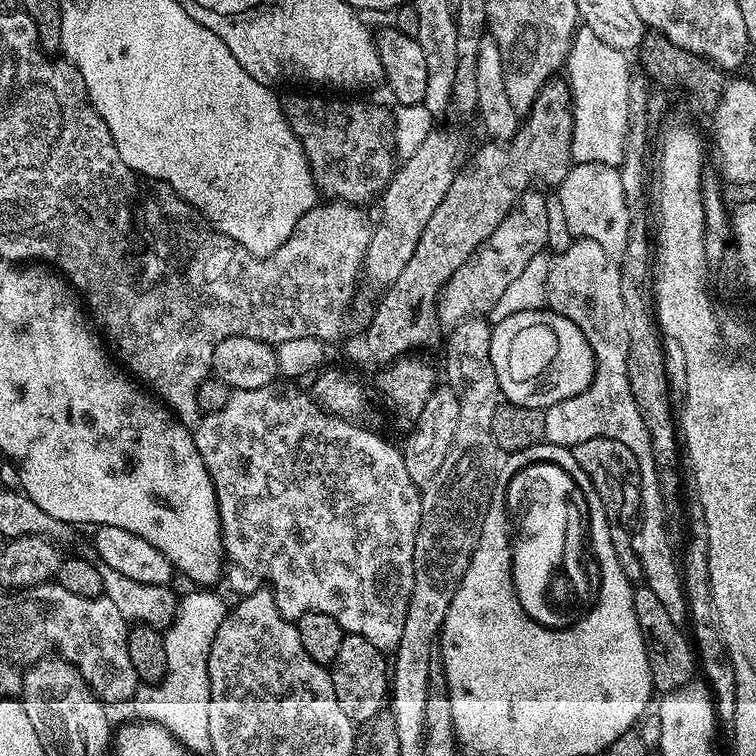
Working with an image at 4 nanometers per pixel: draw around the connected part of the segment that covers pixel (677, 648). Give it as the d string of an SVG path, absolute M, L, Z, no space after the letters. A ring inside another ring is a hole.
M640 586L635 589L634 614L638 618L638 626L642 630L644 644L648 647L648 661L650 662L650 674L652 675L652 687L657 693L663 694L673 692L682 686L693 683L692 676L698 672L698 656L694 651L694 644L691 639L684 637L684 628L670 618L666 606L654 590L647 586Z

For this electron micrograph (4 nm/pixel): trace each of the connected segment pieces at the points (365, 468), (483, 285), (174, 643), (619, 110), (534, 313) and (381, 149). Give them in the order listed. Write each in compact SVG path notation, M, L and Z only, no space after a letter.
M273 382L266 386L262 386L258 390L233 390L230 394L230 398L226 402L226 406L222 406L222 410L214 410L213 412L201 415L200 424L194 429L198 454L202 454L202 462L210 474L212 485L216 491L216 505L218 506L218 514L220 515L220 533L222 534L222 542L224 543L223 579L226 581L226 584L228 580L229 586L232 587L234 591L240 592L236 594L255 592L257 588L263 588L267 585L271 591L272 597L276 599L278 610L290 621L295 622L300 620L302 614L306 614L307 612L330 614L330 618L334 618L338 622L338 626L344 628L345 633L366 638L366 642L374 642L374 646L378 646L381 650L395 650L402 638L402 628L406 626L406 610L410 610L410 594L414 590L414 538L418 534L418 522L420 521L421 489L410 478L410 474L406 470L403 451L401 451L397 445L395 448L390 441L383 440L378 433L371 432L368 428L358 428L357 423L350 420L344 420L340 416L335 416L332 412L324 411L309 393L307 396L302 389L295 388L292 384L295 383Z
M529 190L520 197L510 214L498 222L498 230L490 234L488 243L466 258L466 262L462 262L446 282L438 305L438 320L443 327L445 324L445 329L454 329L462 322L488 314L509 289L510 282L518 278L535 255L547 249L546 196L543 191L536 191L540 190Z
M192 590L188 597L179 601L176 617L164 632L166 642L166 674L159 684L141 686L137 688L136 695L132 697L130 706L140 710L147 723L157 724L166 730L194 754L211 753L210 746L210 678L208 677L208 659L210 646L214 646L214 634L218 634L218 626L222 626L224 615L229 612L229 605L224 605L220 596L215 596L212 590Z
M581 27L573 36L566 61L566 83L572 91L572 159L575 163L622 164L632 72L628 60L625 53L606 46L594 30Z
M547 307L511 314L504 321L496 322L490 338L490 362L494 366L500 396L507 403L541 410L553 408L558 402L585 392L596 373L596 359L582 330L578 330L570 318L562 318L562 314Z
M316 94L320 96L284 96L282 103L284 105L284 117L286 118L286 122L290 126L290 130L294 130L294 134L298 138L298 142L302 146L302 150L306 154L306 158L308 159L308 165L310 166L310 170L312 171L312 177L314 178L314 182L316 183L317 193L321 197L327 198L332 202L339 202L342 204L355 204L357 206L368 206L368 203L375 201L377 197L383 193L386 185L391 182L392 174L396 171L398 167L398 160L395 160L392 157L392 148L388 145L388 127L391 126L392 120L388 117L388 112L383 108L380 104L367 104L364 101L364 98L340 98L344 100L327 100L327 95L324 94Z

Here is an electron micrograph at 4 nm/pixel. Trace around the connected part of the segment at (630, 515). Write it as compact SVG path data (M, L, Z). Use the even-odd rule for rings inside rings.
M590 438L590 442L577 444L572 449L572 457L578 466L582 466L582 470L586 470L586 478L590 478L594 490L598 490L598 498L602 498L606 522L610 526L610 542L614 542L614 554L618 554L618 562L622 562L622 570L626 570L626 578L633 582L643 581L644 571L640 555L636 553L633 532L641 515L640 500L636 497L635 461L627 448L609 438ZM628 528L632 528L632 532Z

